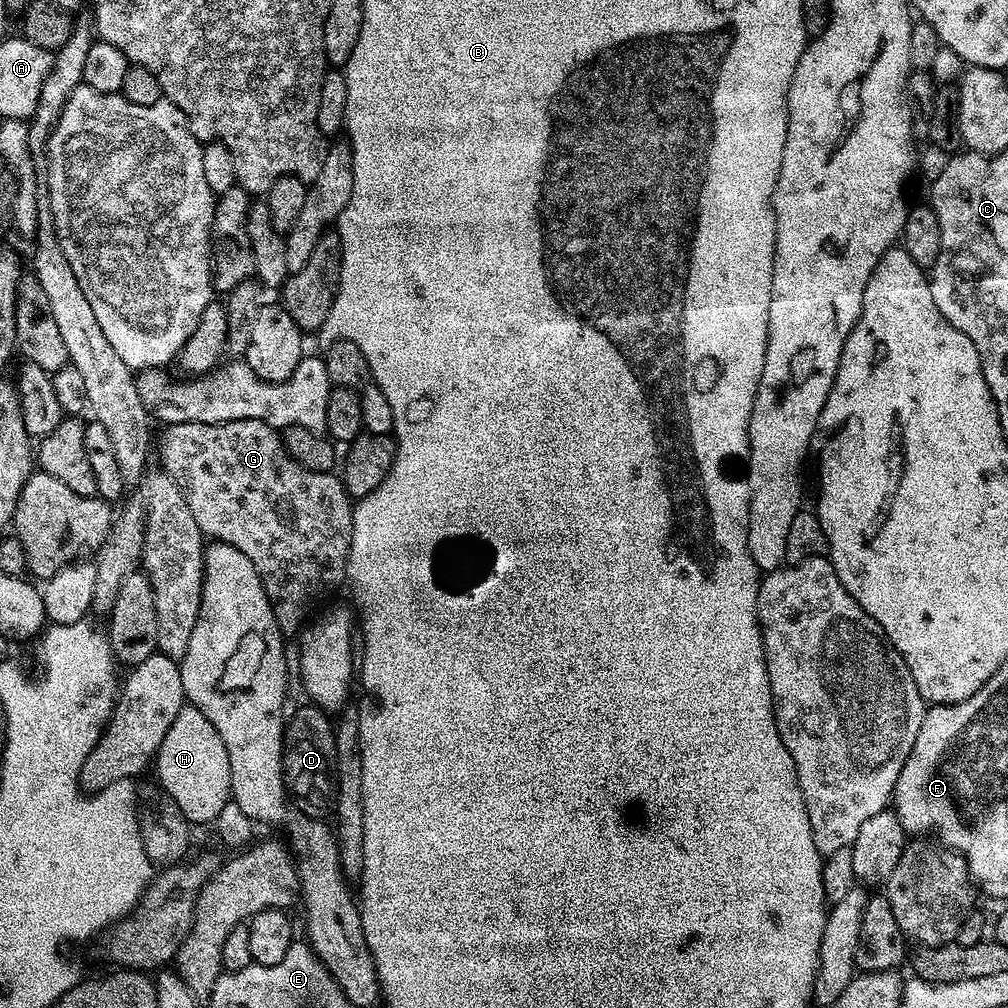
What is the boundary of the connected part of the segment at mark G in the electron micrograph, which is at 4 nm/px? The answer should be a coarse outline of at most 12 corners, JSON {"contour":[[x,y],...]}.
{"contour":[[261,420],[167,425],[203,535],[295,637],[350,568],[354,501]]}

